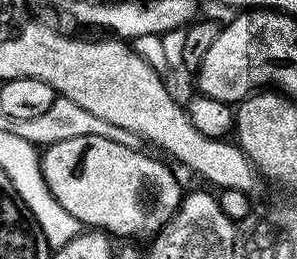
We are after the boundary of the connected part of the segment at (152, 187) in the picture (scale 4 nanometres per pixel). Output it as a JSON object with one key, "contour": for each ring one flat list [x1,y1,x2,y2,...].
{"contour":[[76,136,74,139,62,140,61,143,54,143,43,151,40,160,40,171,46,180,46,184,50,188,50,192,54,196,54,200,58,200,58,204,62,204,62,208,66,208,66,212,70,212,70,216,74,216,85,227,95,228,101,232,107,232,109,235,124,238,120,240,132,240,135,234,148,234,147,236,155,236,160,233,160,230,170,221,173,214,180,208,181,202,186,197,186,190,180,187,180,178,167,166,167,161,159,162,156,158,151,158,150,155,144,154,143,149,131,150,124,148,121,144,114,144,111,140,106,140,103,136]]}

